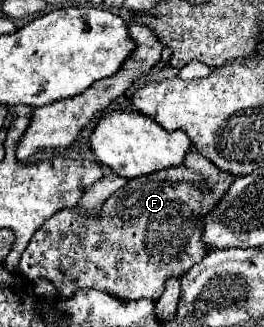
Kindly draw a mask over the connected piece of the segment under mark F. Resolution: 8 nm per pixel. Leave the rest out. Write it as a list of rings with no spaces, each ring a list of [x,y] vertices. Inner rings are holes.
[[[191,150],[177,168],[129,180],[105,200],[97,216],[87,214],[81,206],[53,214],[31,238],[19,268],[29,280],[51,280],[59,296],[73,296],[79,288],[95,288],[123,300],[157,300],[167,278],[183,276],[207,254],[209,248],[201,242],[205,216],[231,182],[229,172],[215,168],[197,150]]]

